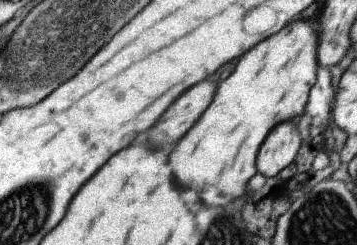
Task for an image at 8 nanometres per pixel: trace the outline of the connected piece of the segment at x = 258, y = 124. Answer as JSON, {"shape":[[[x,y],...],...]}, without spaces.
{"shape":[[[317,19],[288,23],[272,37],[246,51],[228,79],[220,81],[210,105],[174,145],[166,167],[174,171],[180,189],[194,193],[198,201],[244,197],[248,180],[257,172],[255,159],[268,132],[280,122],[296,120],[304,113],[309,89],[317,73]]]}

